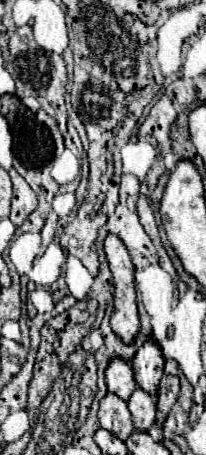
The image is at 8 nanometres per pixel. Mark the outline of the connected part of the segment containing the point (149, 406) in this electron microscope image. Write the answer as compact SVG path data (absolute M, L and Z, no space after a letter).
M137 387L127 405L133 417L133 427L137 431L149 431L155 423L155 397Z

